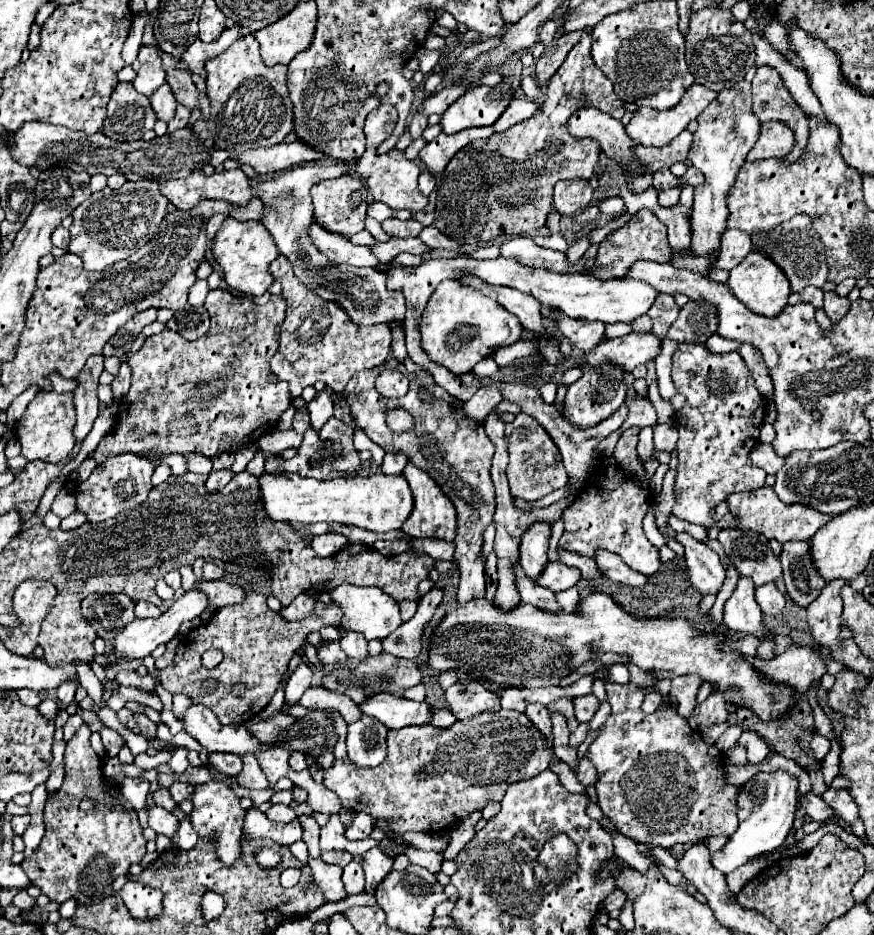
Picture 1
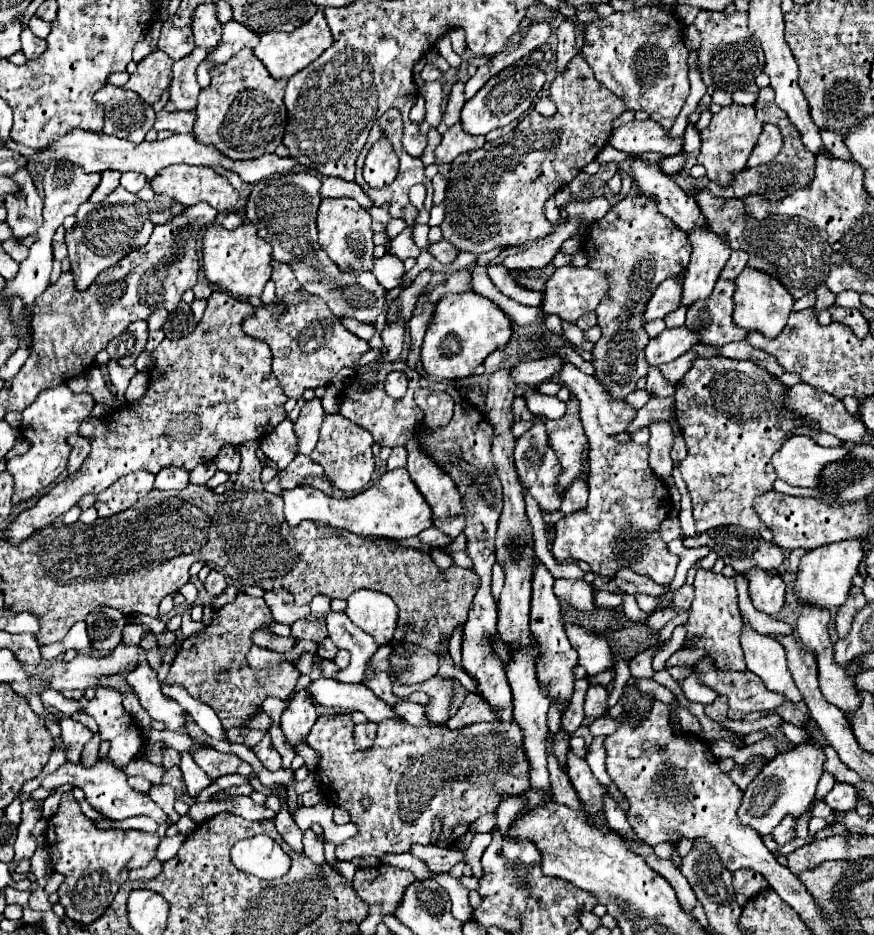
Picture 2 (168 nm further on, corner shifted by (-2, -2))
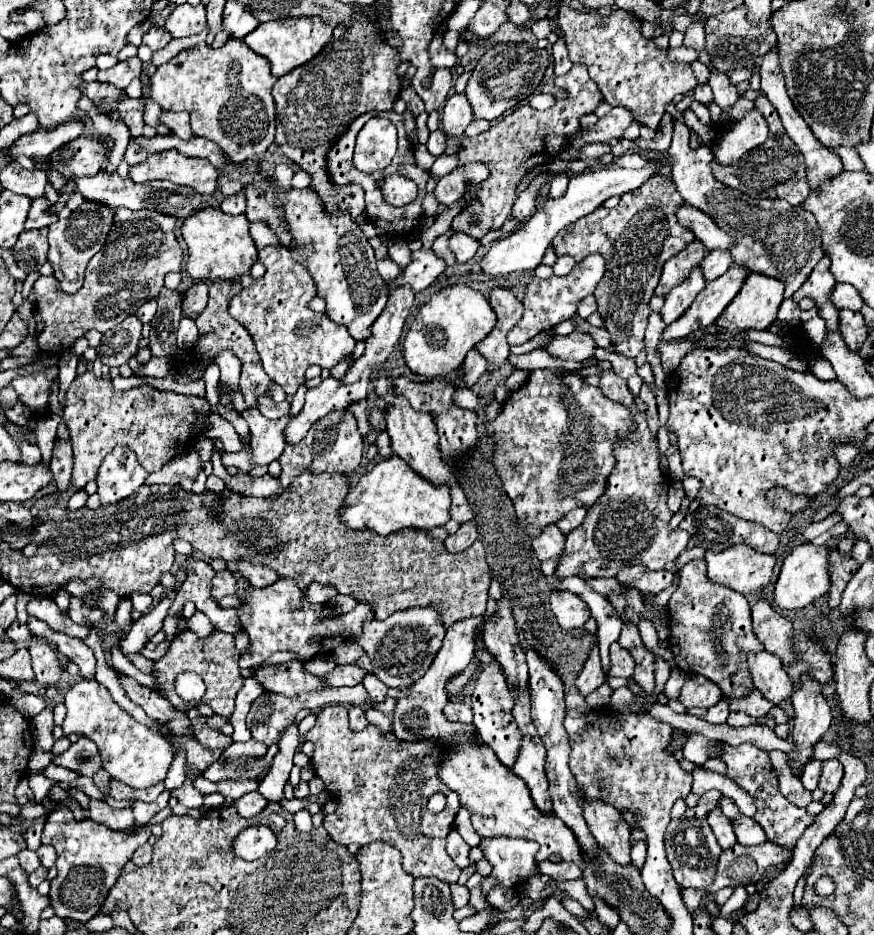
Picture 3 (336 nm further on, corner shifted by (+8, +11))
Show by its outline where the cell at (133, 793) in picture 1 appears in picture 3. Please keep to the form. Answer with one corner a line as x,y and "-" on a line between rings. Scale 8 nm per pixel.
80,680
66,692
66,720
62,724
64,734
82,732
96,742
104,770
114,778
132,788
146,788
164,780
168,766
174,760
170,742
156,730
148,730
124,712
110,696
106,686
96,680

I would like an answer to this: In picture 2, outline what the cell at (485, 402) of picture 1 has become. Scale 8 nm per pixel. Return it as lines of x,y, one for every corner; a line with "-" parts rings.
546,357
546,359
536,359
536,361
528,361
528,363
518,363
512,369
512,379
520,385
524,383
526,387
538,387
542,381
548,381
552,377
556,377
556,371
560,371
560,367
566,363
566,359
562,357

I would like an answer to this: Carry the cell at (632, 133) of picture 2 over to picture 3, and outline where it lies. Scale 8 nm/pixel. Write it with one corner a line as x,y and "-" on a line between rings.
622,106
612,108
612,112
600,118
594,128
578,130
570,140
570,144
574,148
582,148
588,142
610,142
612,138
620,138
632,122
634,122
634,116
630,114
628,108
622,108

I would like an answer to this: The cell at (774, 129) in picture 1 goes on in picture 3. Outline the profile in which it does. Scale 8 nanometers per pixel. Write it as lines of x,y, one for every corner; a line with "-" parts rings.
752,110
746,118
738,122
730,122
726,130
720,134
720,138
714,142
712,152
722,164
736,162
744,152
764,144
768,136
768,122
758,114
758,110

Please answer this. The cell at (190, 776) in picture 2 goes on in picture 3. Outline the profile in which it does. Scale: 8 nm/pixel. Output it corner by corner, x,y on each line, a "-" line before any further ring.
255,780
219,781
215,783
219,792
225,797
240,798
248,792
257,791
258,782

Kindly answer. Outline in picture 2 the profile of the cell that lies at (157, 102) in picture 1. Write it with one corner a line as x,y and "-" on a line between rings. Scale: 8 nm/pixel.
160,111
160,113
156,113
154,129
156,131
170,129
174,133
192,133
194,123
196,123
196,113
194,111
174,111
174,113

